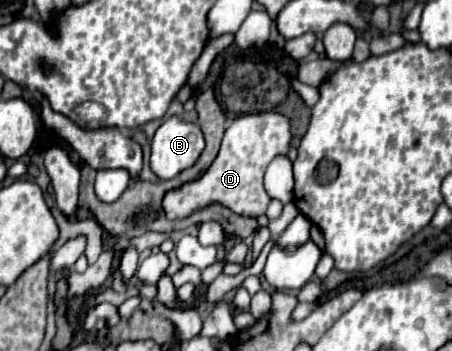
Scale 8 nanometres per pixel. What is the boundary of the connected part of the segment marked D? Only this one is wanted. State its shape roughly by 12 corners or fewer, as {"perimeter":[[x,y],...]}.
{"perimeter":[[240,115],[202,177],[168,189],[168,219],[220,203],[266,213],[262,179],[288,155],[290,119]]}

